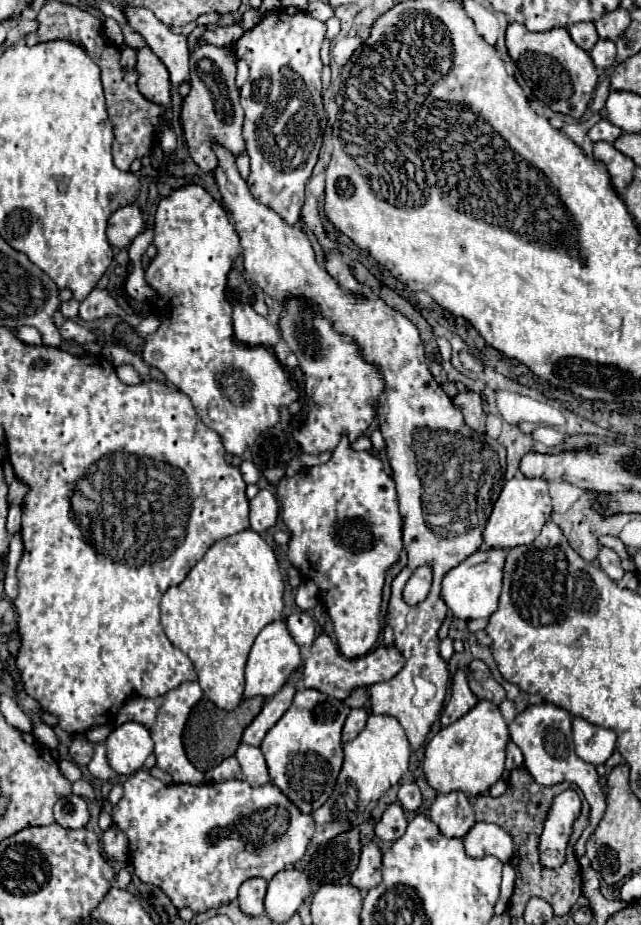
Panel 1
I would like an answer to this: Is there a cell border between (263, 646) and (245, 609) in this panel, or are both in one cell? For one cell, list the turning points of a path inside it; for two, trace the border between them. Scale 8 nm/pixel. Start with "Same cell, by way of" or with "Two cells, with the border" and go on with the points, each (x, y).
Two cells, with the border (243, 698), (245, 691), (245, 668), (252, 645), (258, 633), (268, 623), (282, 618)

